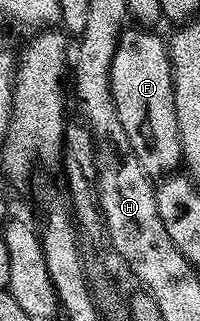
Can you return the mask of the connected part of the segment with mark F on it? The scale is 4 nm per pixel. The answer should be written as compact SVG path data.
M135 25L120 35L113 53L111 92L117 117L121 117L121 129L125 129L137 161L141 161L147 175L163 177L183 163L183 146L177 125L171 53L165 39L155 33Z

